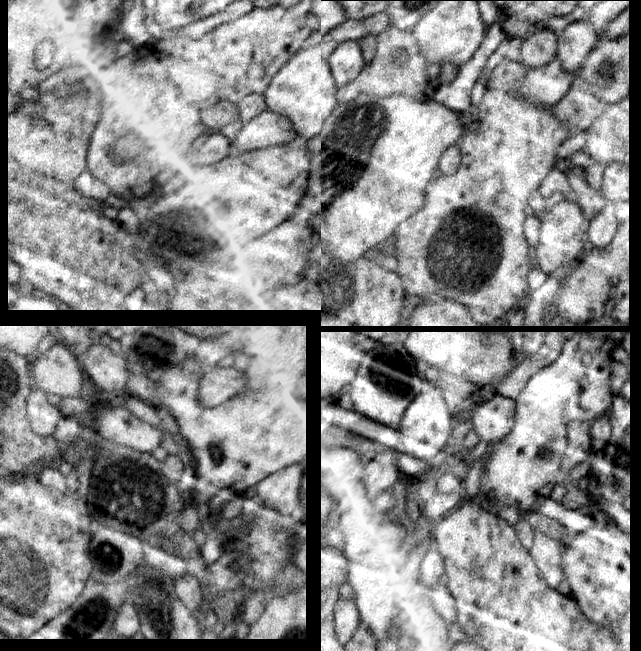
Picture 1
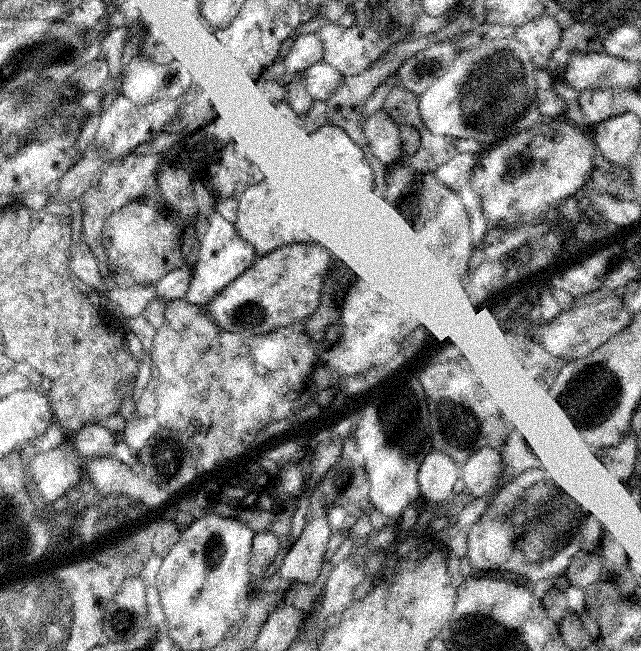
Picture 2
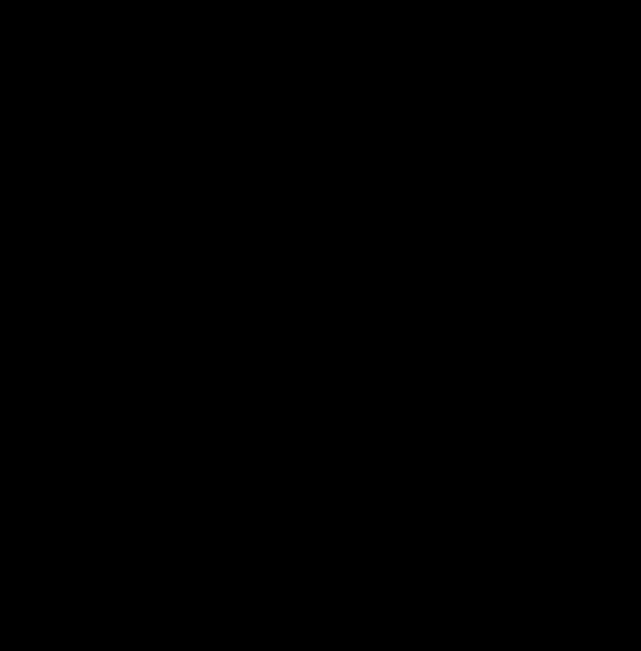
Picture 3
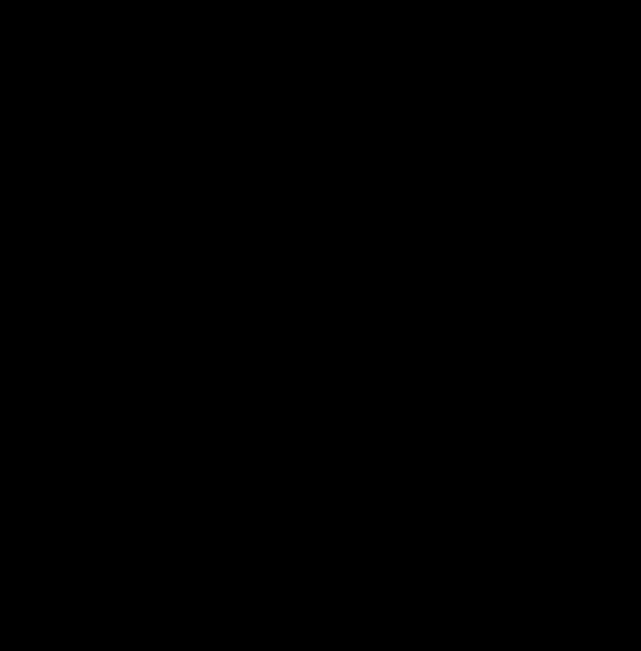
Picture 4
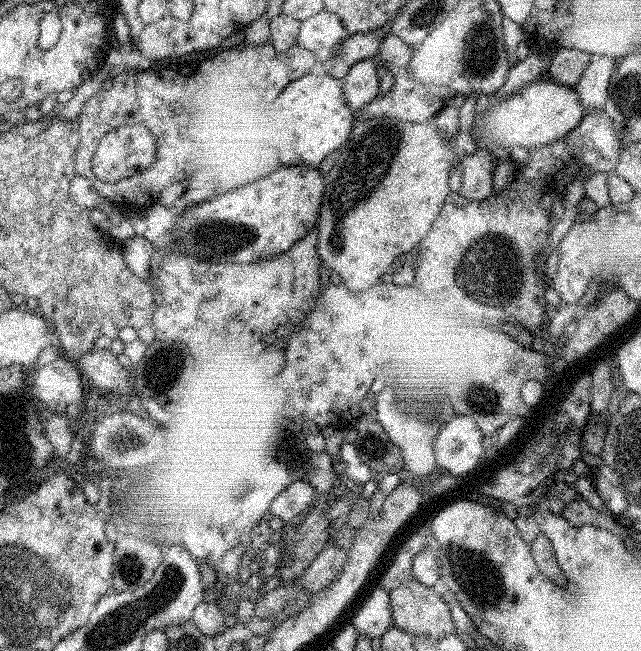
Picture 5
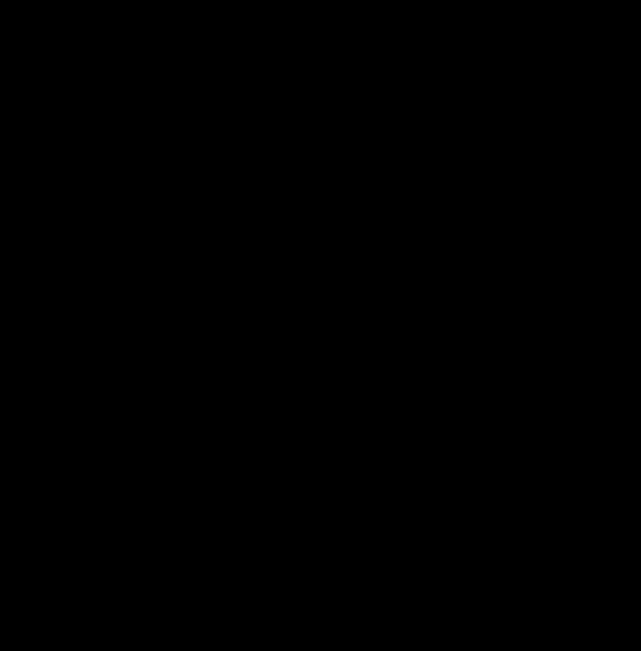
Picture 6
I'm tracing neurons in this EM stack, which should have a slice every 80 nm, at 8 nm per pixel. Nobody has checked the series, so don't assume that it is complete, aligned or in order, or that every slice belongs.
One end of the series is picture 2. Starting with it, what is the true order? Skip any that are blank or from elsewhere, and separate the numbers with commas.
2, 5, 1

